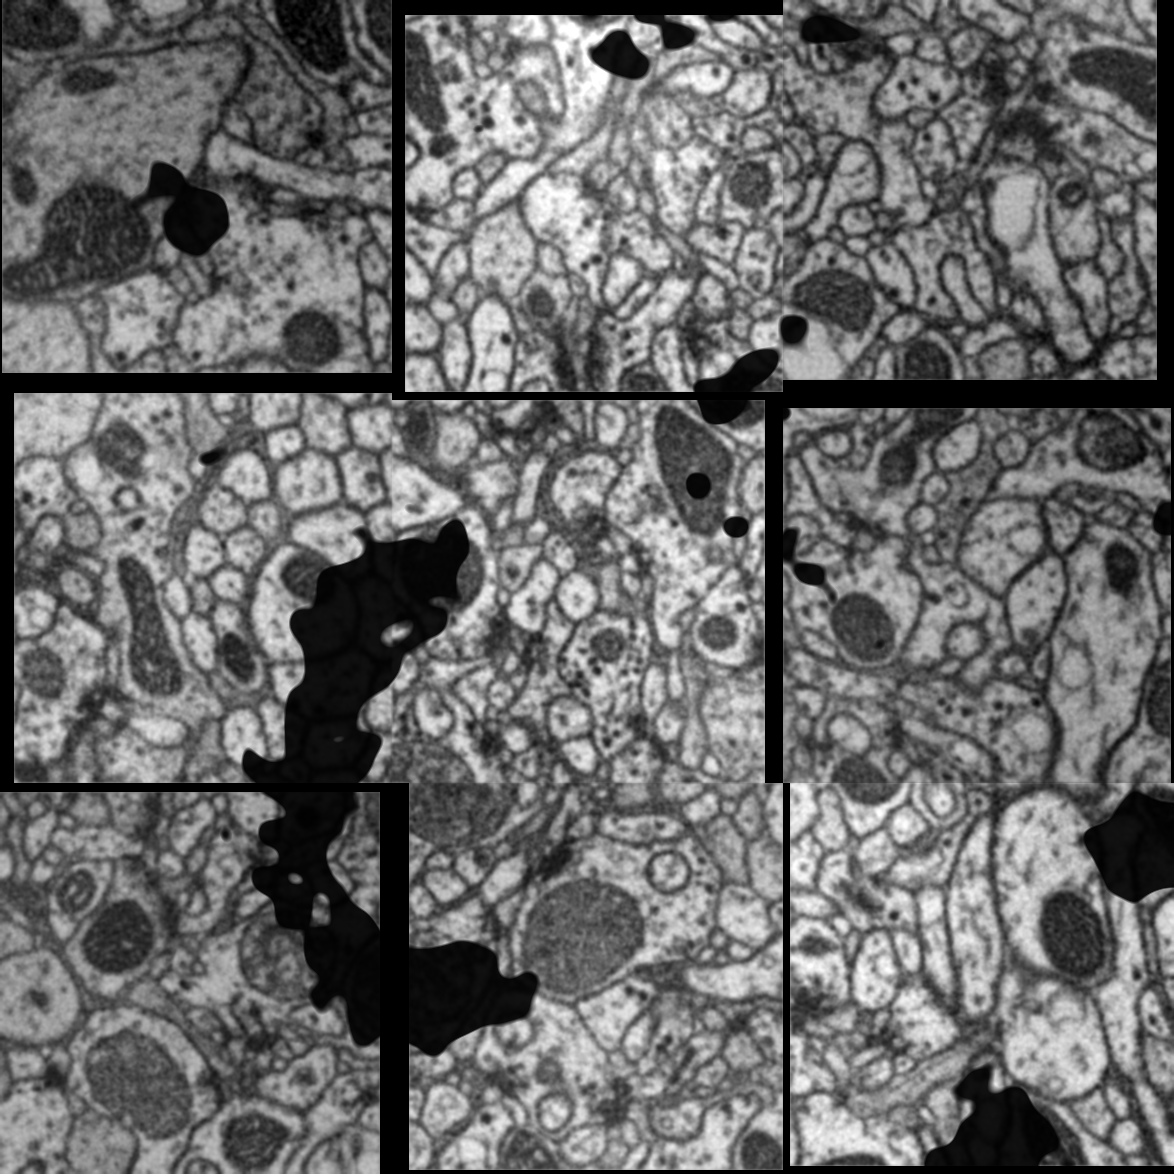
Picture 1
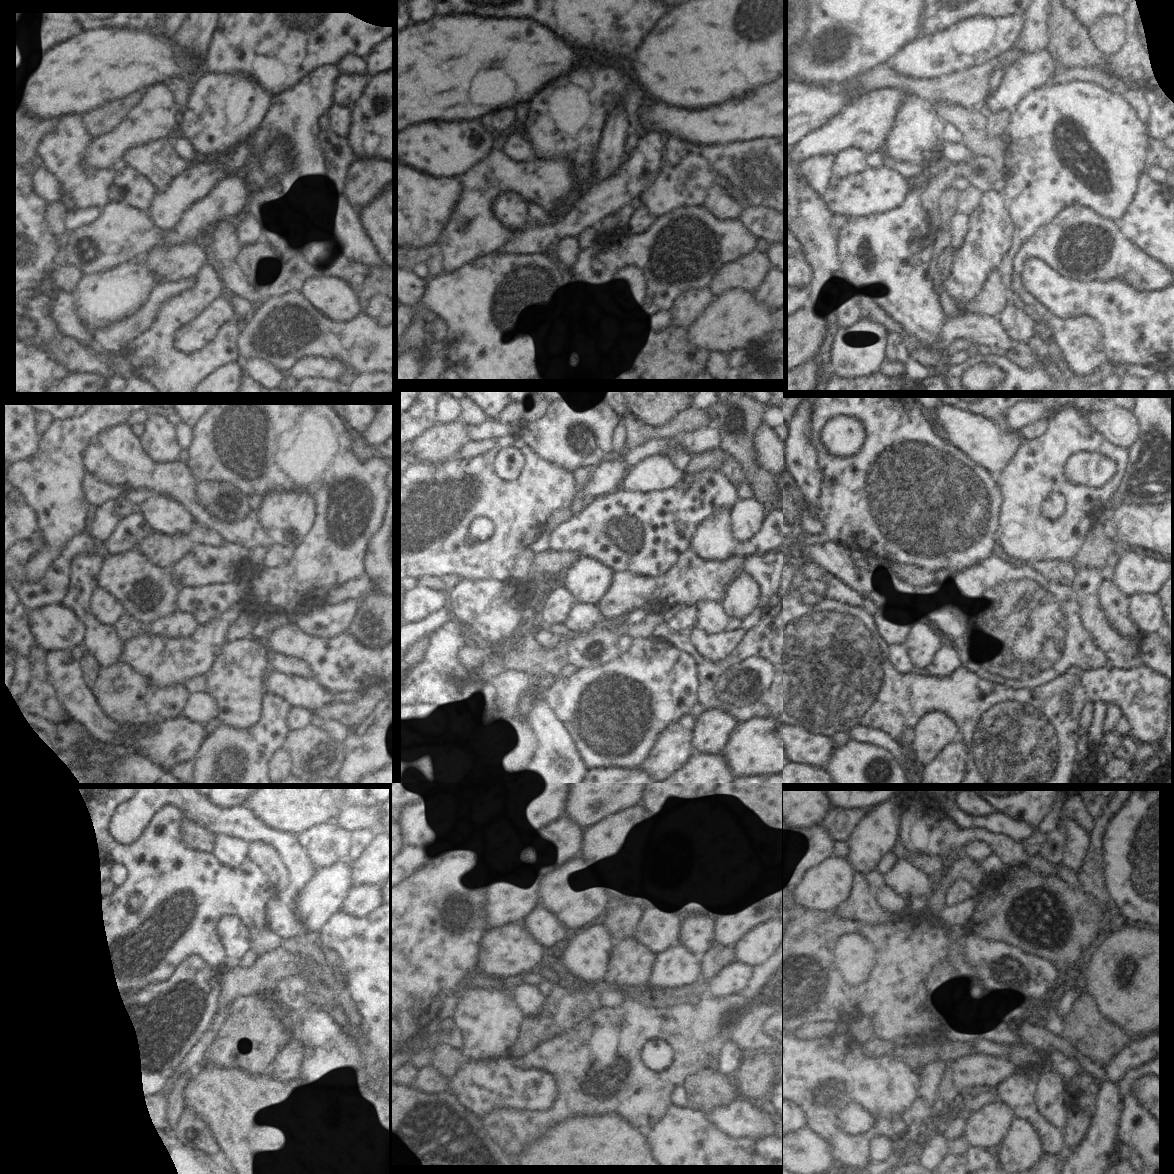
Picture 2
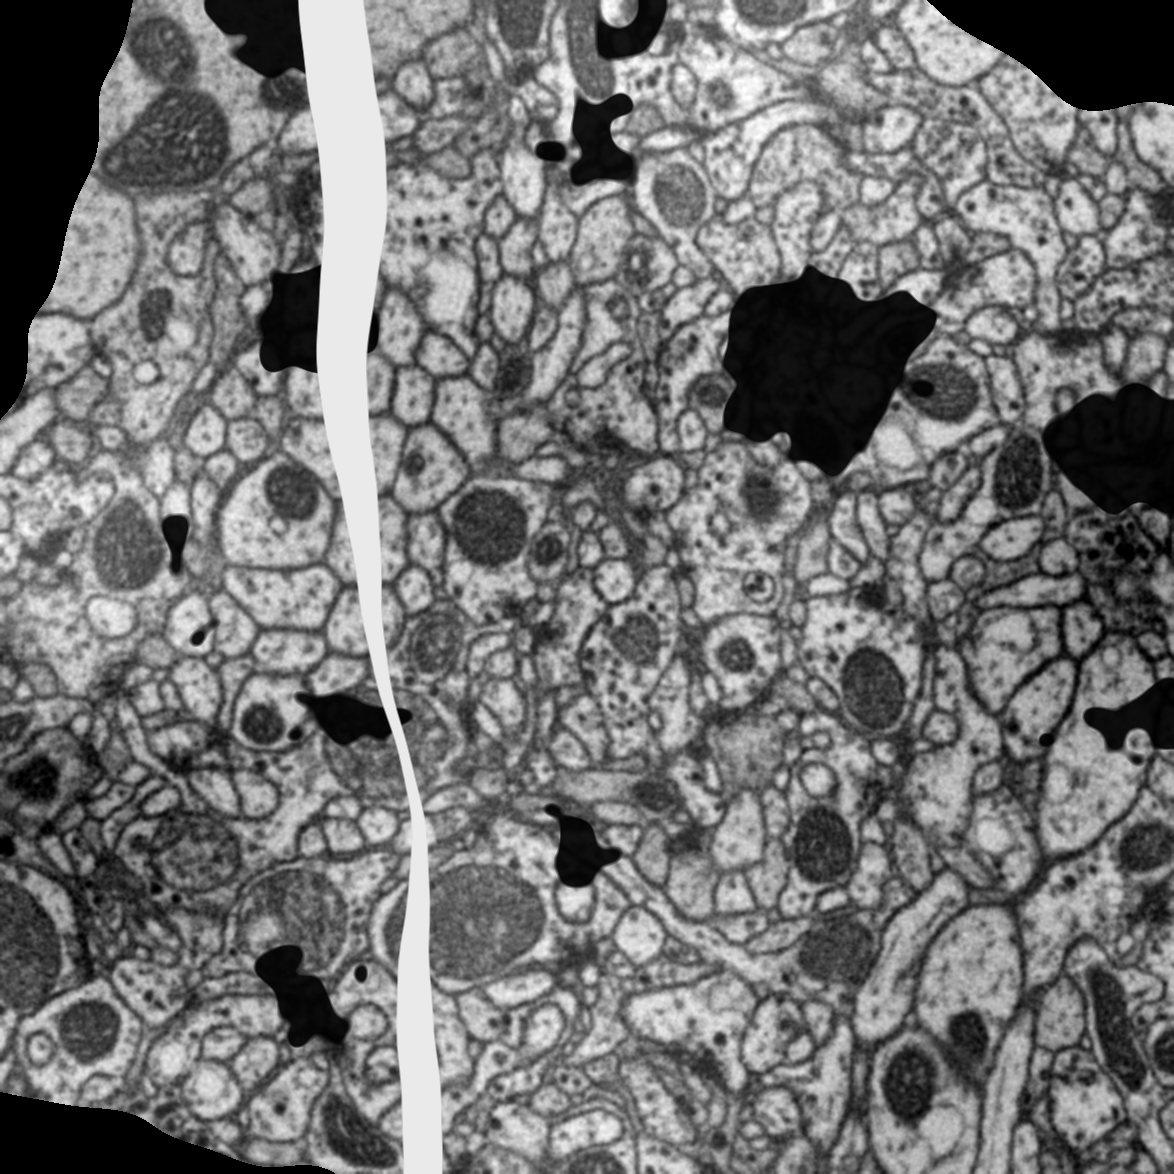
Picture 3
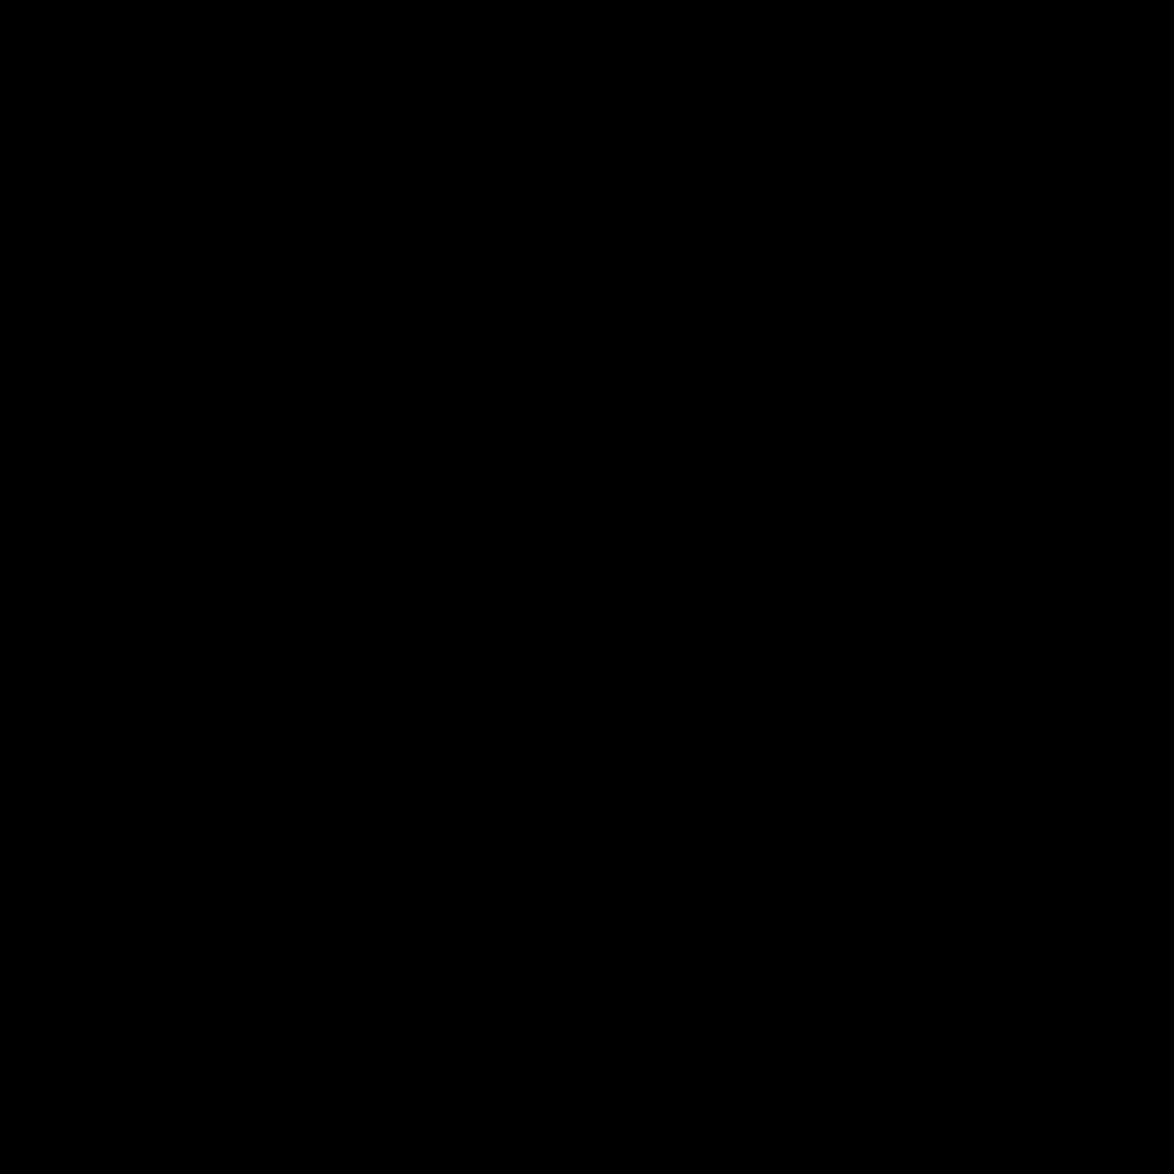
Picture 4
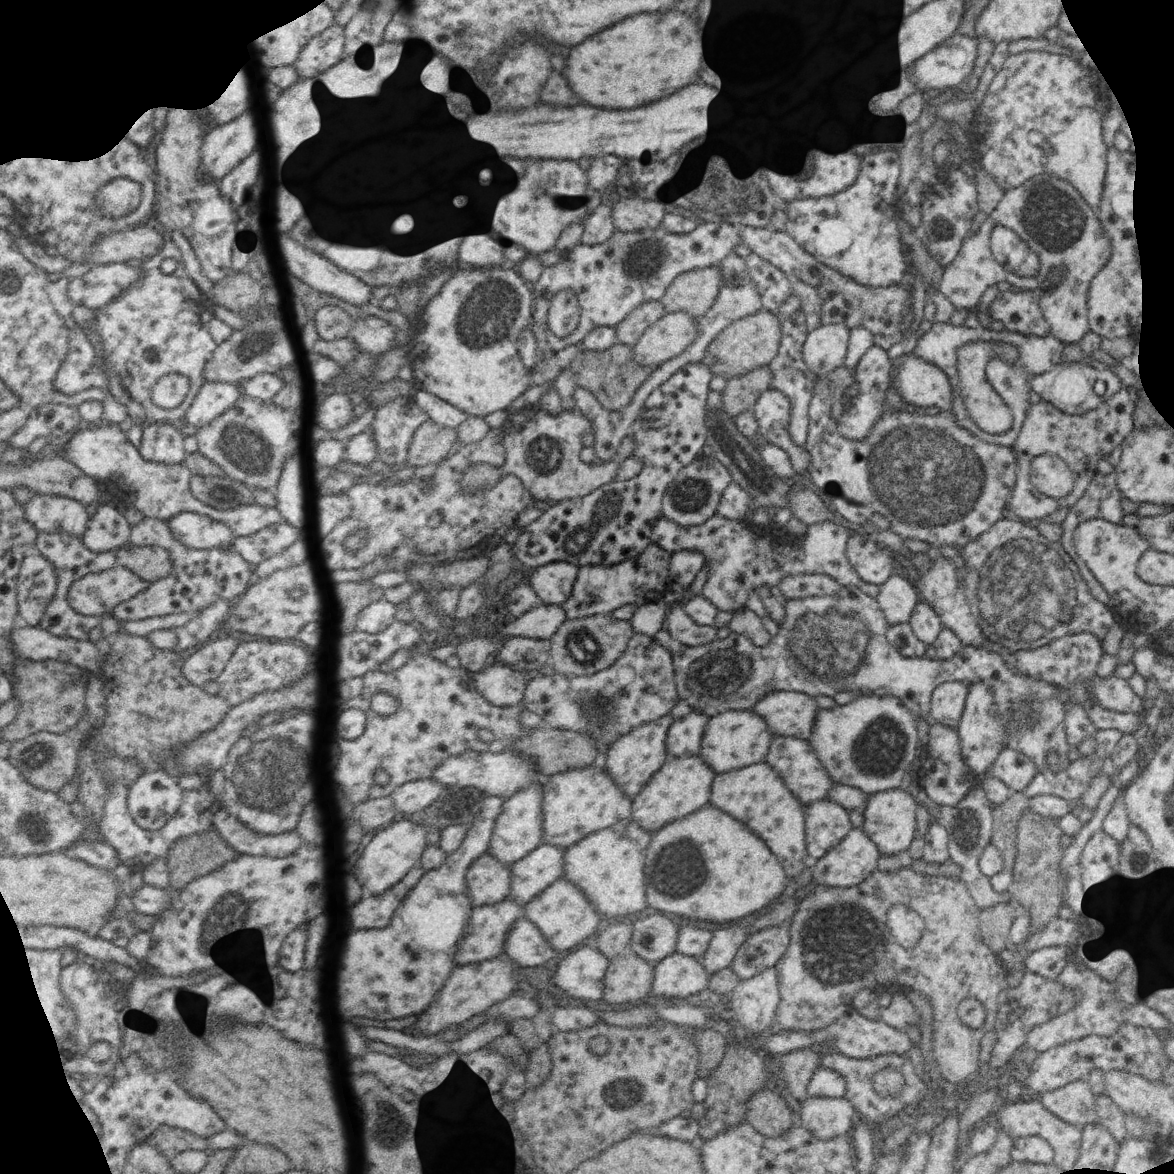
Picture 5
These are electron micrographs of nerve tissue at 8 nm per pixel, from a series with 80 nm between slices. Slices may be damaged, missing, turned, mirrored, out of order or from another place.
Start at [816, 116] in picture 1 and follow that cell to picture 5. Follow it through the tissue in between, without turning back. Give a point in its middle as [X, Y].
[54, 512]

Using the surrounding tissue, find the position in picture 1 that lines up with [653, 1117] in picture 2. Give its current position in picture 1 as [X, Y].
[68, 476]

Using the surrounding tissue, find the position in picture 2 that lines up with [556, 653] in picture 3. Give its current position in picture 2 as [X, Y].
[675, 583]

